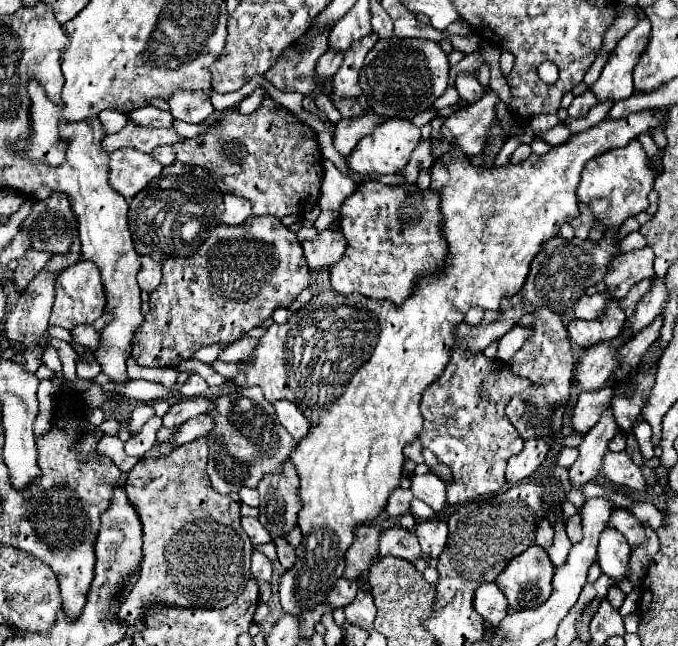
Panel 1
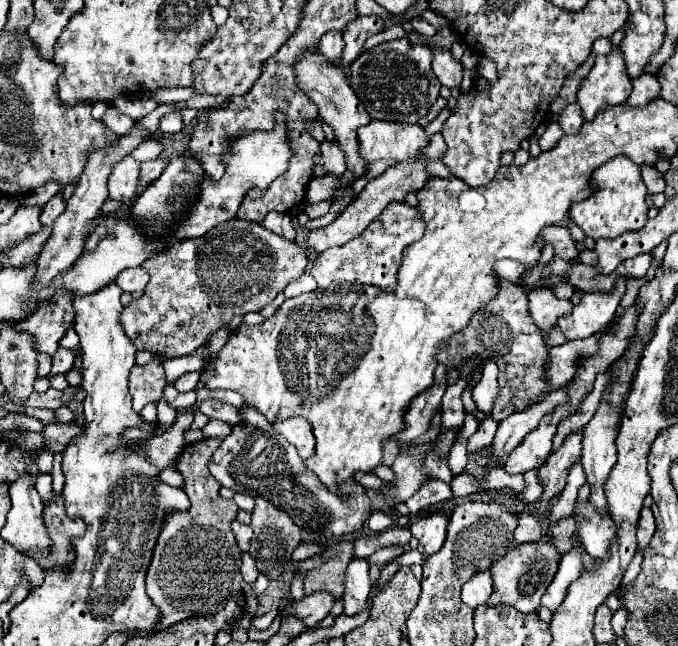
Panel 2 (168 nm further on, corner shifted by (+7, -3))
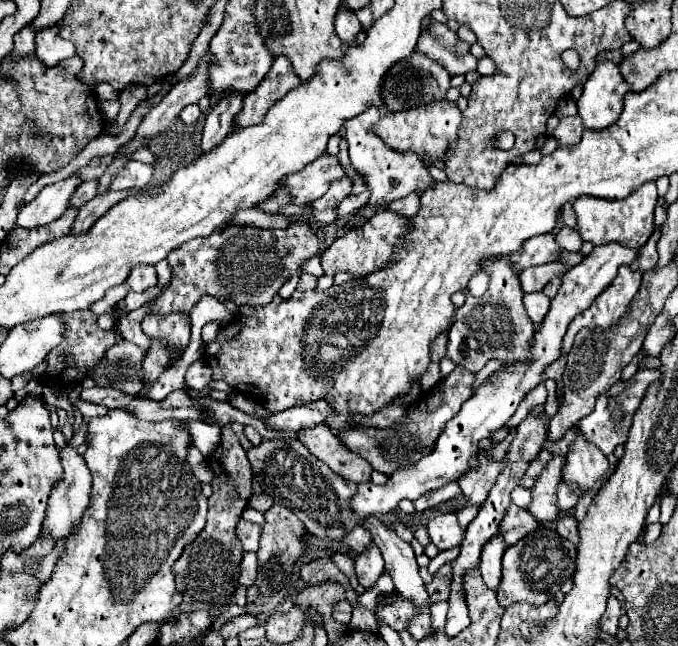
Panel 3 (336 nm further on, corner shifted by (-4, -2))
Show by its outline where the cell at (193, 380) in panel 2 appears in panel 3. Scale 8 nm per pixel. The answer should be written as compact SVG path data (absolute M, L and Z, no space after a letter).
M201 359L201 361L195 361L195 363L189 367L187 375L185 375L185 385L187 385L187 389L191 389L191 391L195 391L195 393L203 391L209 381L211 381L211 367L209 367L203 359Z

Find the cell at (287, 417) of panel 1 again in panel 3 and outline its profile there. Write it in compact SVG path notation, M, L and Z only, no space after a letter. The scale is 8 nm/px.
M325 425L299 429L299 441L317 459L321 459L331 471L335 471L337 475L343 475L343 479L349 479L355 483L365 483L371 479L373 467L363 457L345 449Z

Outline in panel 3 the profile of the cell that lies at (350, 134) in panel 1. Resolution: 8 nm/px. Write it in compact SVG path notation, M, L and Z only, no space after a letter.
M323 155L315 159L315 163L309 163L303 171L297 171L295 175L283 179L279 187L287 187L291 191L293 203L303 205L319 199L335 179L347 177L345 169L339 163L337 155Z

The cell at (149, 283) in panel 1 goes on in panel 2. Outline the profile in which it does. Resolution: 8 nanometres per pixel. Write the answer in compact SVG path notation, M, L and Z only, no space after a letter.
M128 268L124 272L120 272L120 276L116 278L116 284L124 290L124 292L136 292L136 290L144 290L148 284L148 274L144 268Z

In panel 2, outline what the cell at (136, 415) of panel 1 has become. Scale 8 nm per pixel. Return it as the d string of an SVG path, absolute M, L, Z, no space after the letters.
M154 356L146 366L134 366L130 372L130 394L134 400L134 410L140 412L148 402L158 402L166 386L166 376L162 362L166 356Z

